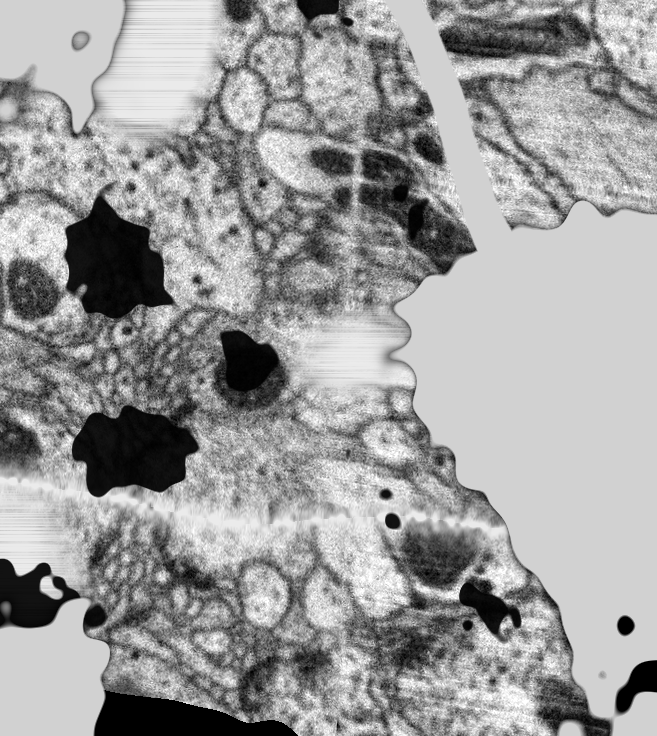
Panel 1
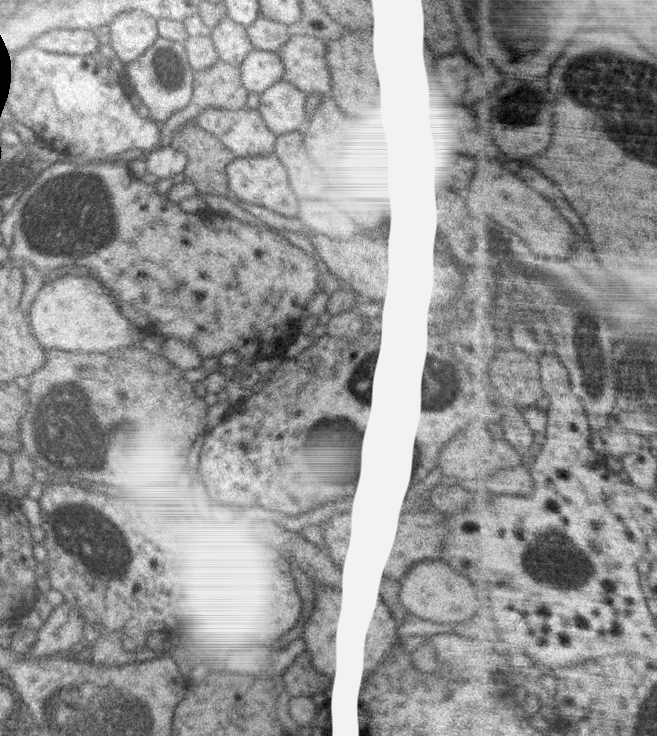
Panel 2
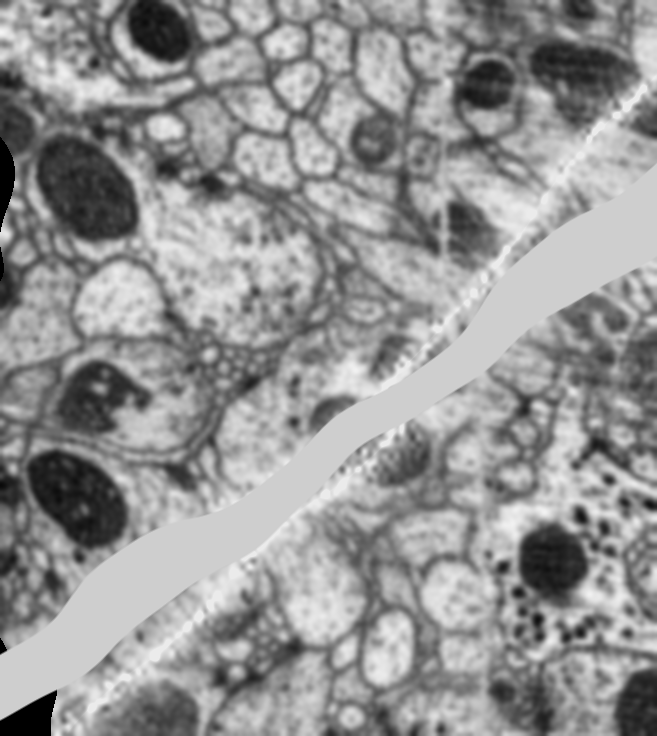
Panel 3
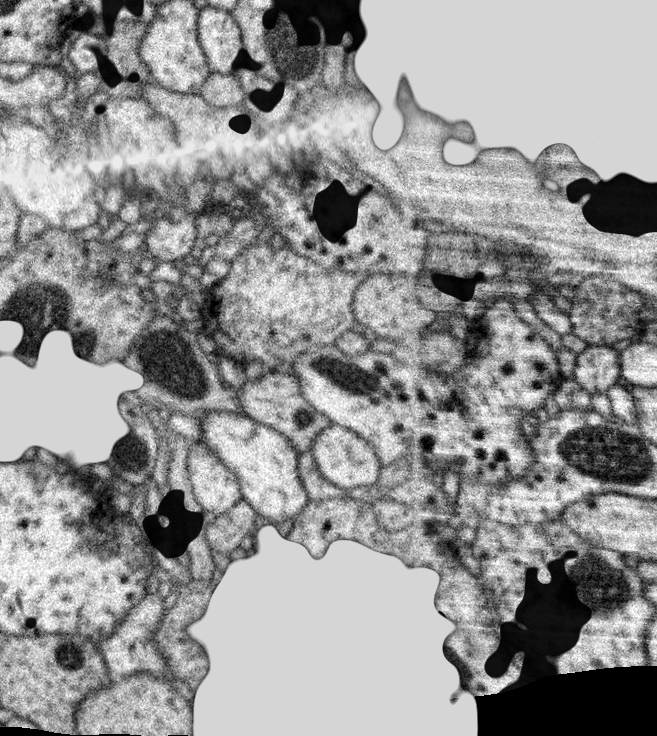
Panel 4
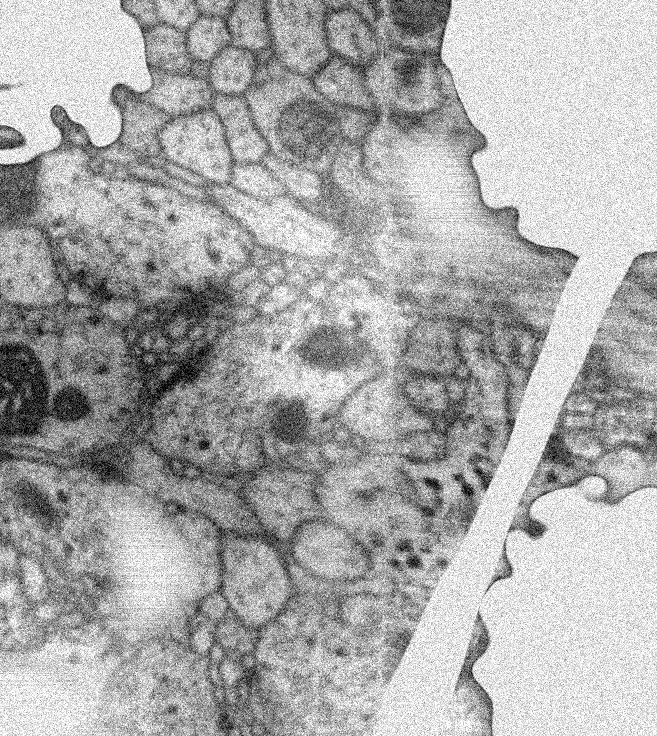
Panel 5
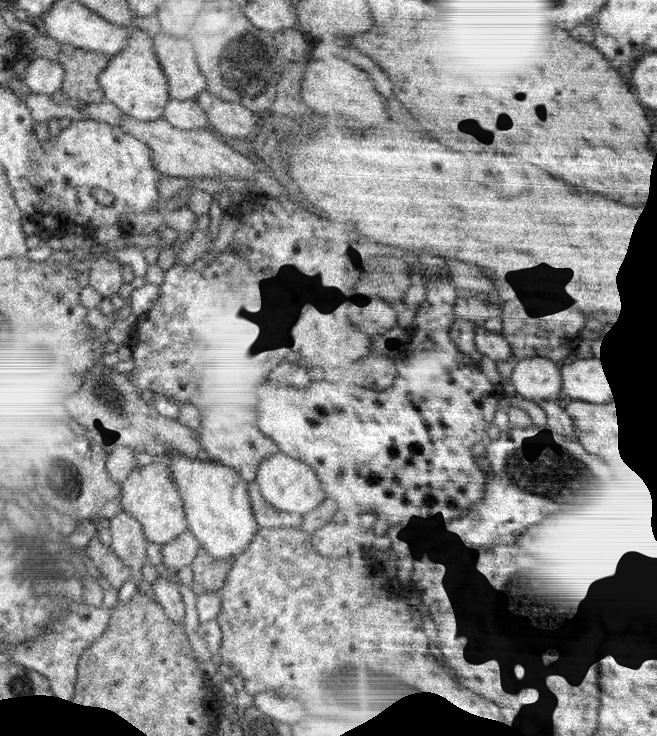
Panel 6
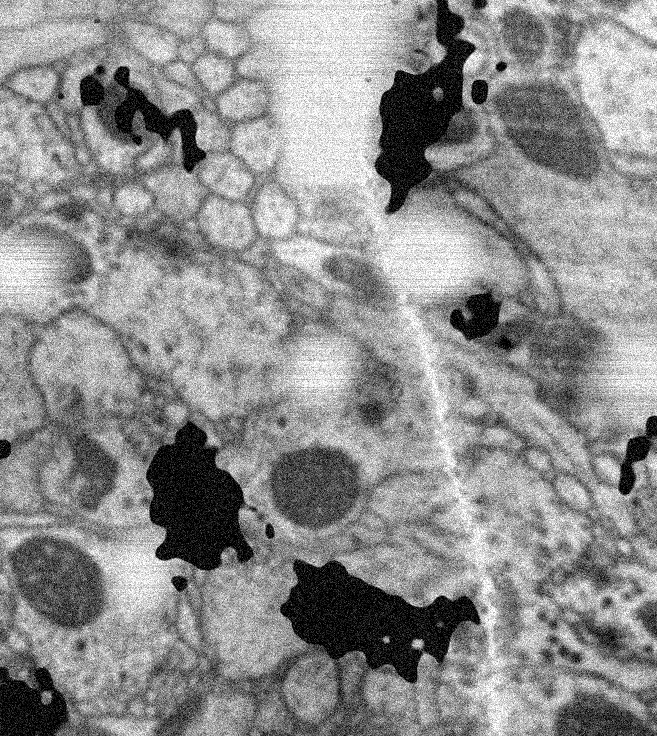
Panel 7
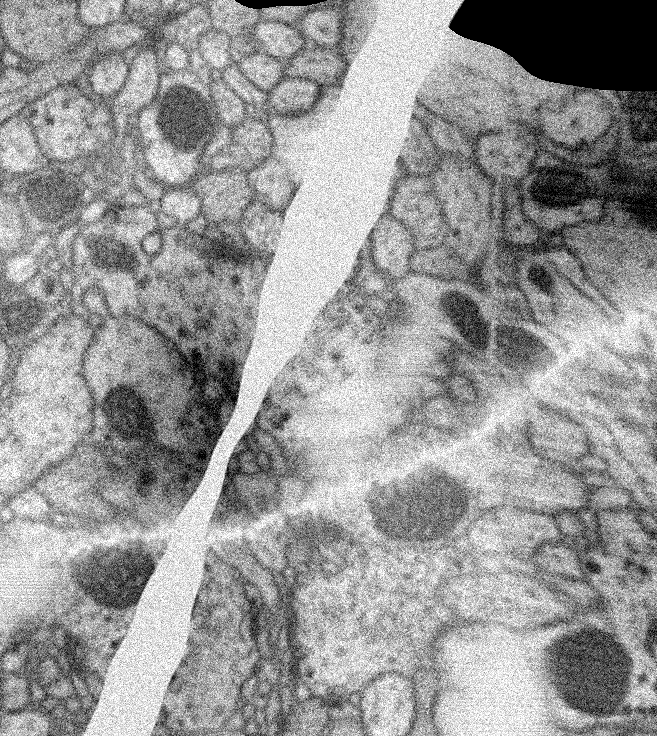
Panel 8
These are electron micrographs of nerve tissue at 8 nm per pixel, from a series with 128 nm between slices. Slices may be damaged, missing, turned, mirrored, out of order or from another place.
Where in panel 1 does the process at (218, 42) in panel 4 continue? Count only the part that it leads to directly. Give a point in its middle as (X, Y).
(244, 96)

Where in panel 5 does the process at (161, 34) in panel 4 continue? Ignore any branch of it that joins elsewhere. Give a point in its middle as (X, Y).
(199, 143)

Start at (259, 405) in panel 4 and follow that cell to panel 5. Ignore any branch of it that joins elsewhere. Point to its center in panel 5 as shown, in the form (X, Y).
(283, 498)

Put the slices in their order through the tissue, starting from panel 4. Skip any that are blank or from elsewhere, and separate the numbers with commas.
4, 6, 5, 2, 3, 7, 8, 1

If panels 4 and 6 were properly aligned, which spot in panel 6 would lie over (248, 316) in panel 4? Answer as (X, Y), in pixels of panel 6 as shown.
(180, 343)

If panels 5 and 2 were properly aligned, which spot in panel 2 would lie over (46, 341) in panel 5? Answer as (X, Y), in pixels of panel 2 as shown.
(94, 379)

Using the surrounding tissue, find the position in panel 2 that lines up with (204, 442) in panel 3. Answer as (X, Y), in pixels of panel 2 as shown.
(195, 468)

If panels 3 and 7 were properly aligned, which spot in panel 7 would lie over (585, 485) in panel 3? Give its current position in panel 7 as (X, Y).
(508, 505)

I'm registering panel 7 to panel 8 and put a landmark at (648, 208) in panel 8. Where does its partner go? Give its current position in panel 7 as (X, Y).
(555, 143)

